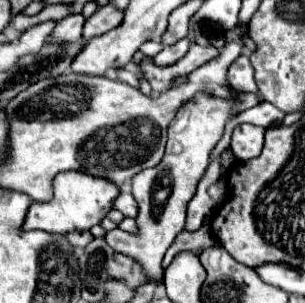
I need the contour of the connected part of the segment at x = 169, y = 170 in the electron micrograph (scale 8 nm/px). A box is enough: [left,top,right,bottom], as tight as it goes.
[104,91,237,279]

